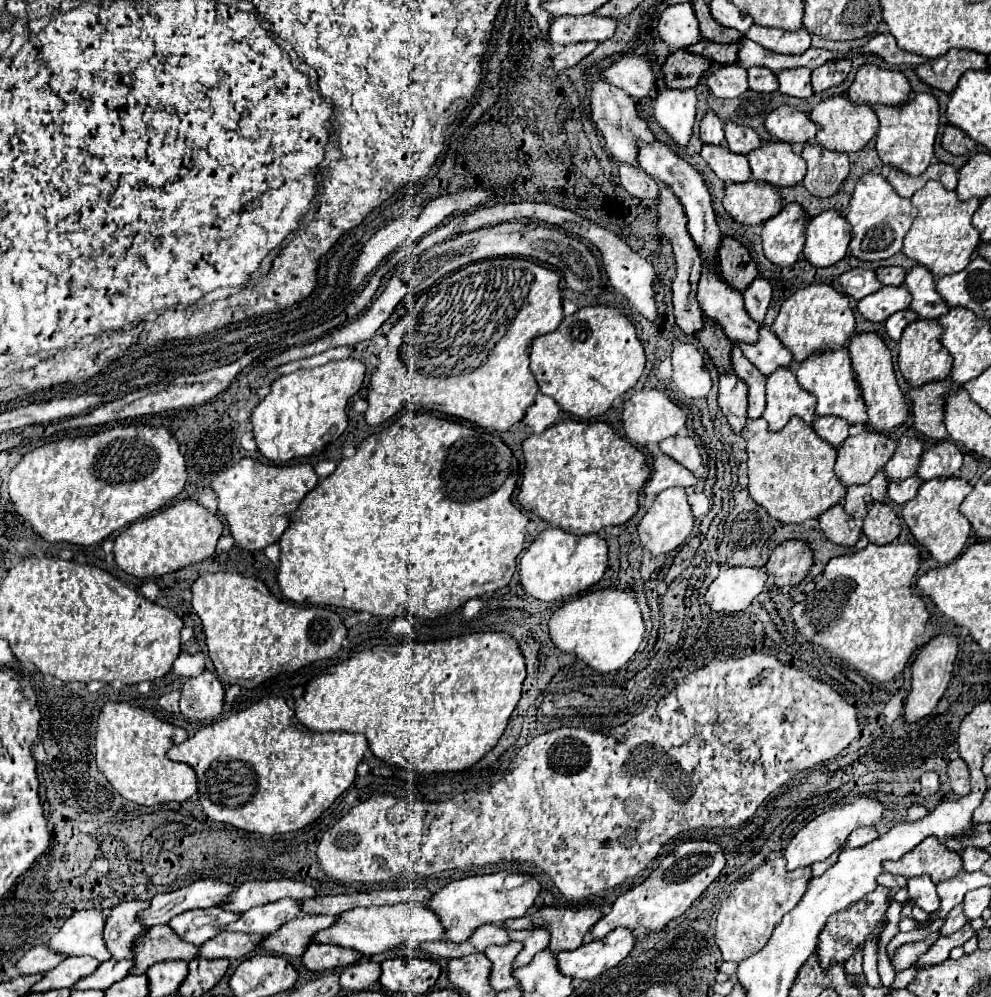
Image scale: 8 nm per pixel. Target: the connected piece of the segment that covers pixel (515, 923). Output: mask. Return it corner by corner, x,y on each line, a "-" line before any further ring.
524,915
524,917
520,917
520,919
510,919
510,921
506,921
504,927
506,927
506,929
534,929
536,925
534,925
534,921
532,921
528,915

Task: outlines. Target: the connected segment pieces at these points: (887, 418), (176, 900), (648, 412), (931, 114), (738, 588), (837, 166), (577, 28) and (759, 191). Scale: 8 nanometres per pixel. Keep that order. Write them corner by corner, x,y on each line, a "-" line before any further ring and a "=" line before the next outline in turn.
862,333
862,335
852,337
848,345
848,353
852,359
852,369
858,379
858,387
862,391
862,399
866,403
868,427
882,433
888,433
900,427
908,417
908,405
898,387
894,367
892,367
892,353
886,347
886,343
876,333
=
200,879
194,881
182,889
160,893
150,899
150,907
140,911
140,923
144,927
152,925
164,925
172,917
192,911
192,909
202,909
202,907
212,907
222,901
232,893
232,885
216,881
216,879
=
650,389
650,391
634,393
624,403
622,421
624,421
624,431
632,443
650,445
650,443
660,443
668,437
678,435
686,427
686,413
678,405
674,405
662,391
=
918,93
904,105
874,105
880,119
880,129
876,133
876,151
886,165
894,165
908,175
920,175
930,165
934,155
934,141
938,133
940,109
938,99
932,93
=
724,567
710,583
706,601
712,611
744,611
766,585
768,575
758,567
=
806,143
802,157
808,165
808,173
802,183
816,197
834,195
850,171
846,153
824,149
818,143
=
596,15
554,17
548,27
548,43
568,45
576,41
604,41
614,35
616,21
=
750,179
726,185
724,209
744,225
758,225
782,211
778,187

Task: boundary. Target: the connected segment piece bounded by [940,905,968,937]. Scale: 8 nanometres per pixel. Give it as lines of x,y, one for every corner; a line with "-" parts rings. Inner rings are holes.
958,905
956,909
952,909
952,911
948,913
948,917
946,917
946,921
944,921
942,929
940,929
940,937
956,933
956,931
958,931
960,927
964,927
966,923
968,923
968,921
966,921
966,917
964,917
964,913
962,913
962,905

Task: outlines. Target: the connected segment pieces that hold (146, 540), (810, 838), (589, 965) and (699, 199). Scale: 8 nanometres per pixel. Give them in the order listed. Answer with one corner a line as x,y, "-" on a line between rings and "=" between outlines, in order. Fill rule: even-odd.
184,499
156,515
144,517
128,525
114,539
114,559
120,569
134,577
162,577
170,571
178,571
186,565
212,557
216,551
216,543
222,535
222,529
224,523
216,513
210,513
194,499
=
860,797
852,803
846,803
844,807
838,807
838,809
832,809
828,813
822,813
818,815
816,819
812,819
810,823
806,823
796,835
794,839
788,843
786,847
786,869
798,869
798,867
808,867
812,865
814,861
824,861
826,857
830,857
834,851
838,851
842,847
842,843
846,841
846,837
858,829
858,827
870,827
870,825
876,825
878,821
882,821
884,817
884,811
886,811
886,805
880,803
878,799
870,799
870,797
=
616,929
604,939
580,945
574,951
562,951
556,955
560,973
590,981
600,973
618,965
634,947
634,935
630,929
=
658,139
652,145
640,145
638,165
646,173
650,173
656,181
672,187
674,195
684,205
684,211
686,211
686,217
688,217
690,237
694,239
696,247
702,251
702,257
708,259
712,265
716,265
716,255
718,255
716,251
718,251
718,245
720,245
720,229
718,229
718,223
716,223
716,215
714,215
714,209
712,209
712,197
710,197
710,191
704,183
704,177
696,171
694,165
684,161
674,149
670,149
666,143
662,143

